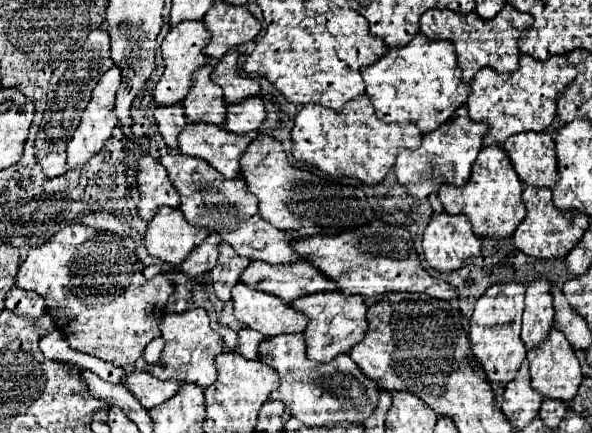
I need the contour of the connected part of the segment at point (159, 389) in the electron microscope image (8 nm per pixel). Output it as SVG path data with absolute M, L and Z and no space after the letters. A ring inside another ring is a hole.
M149 371L127 373L123 379L123 385L139 399L143 409L153 409L155 405L171 399L179 389L177 381L155 379Z

